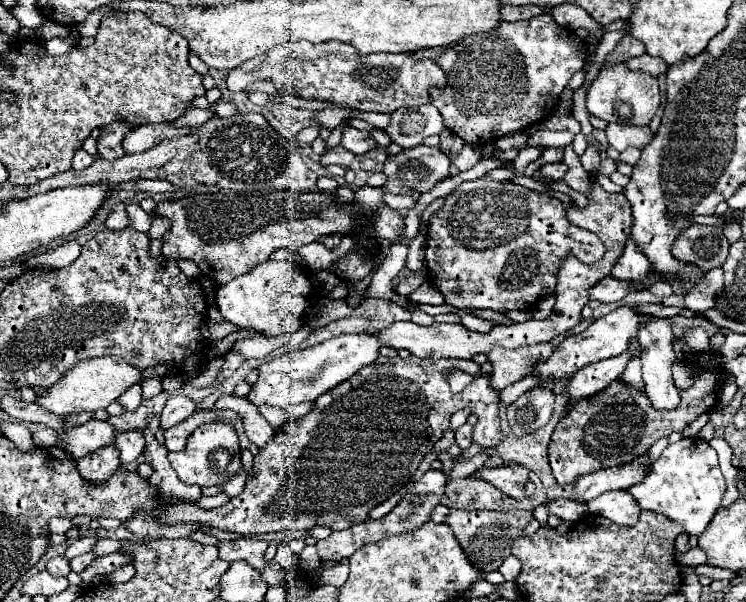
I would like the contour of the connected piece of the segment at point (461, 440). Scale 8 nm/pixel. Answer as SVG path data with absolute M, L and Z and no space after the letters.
M464 424L456 430L456 444L466 450L472 444L472 424Z

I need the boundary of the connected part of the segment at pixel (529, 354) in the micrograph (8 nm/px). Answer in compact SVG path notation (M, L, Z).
M532 344L532 346L516 348L516 350L504 350L496 346L496 350L488 354L494 366L494 372L490 376L490 386L496 388L496 392L500 392L506 386L522 380L534 370L534 364L548 360L554 350L556 346L552 344Z

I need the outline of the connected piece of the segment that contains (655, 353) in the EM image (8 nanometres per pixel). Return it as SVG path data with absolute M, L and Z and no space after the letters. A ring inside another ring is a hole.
M654 318L650 322L644 322L640 326L640 332L638 332L638 342L644 348L644 354L642 354L642 378L644 378L646 396L648 396L650 404L652 404L652 408L656 408L656 410L678 408L680 394L674 388L674 380L672 380L672 372L670 372L670 366L676 360L676 354L674 354L674 348L672 348L674 334L672 334L670 320L668 318Z

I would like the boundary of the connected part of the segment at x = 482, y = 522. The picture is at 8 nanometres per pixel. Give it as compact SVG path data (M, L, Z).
M450 510L446 516L444 524L448 524L462 546L462 552L466 552L466 558L482 572L494 572L500 568L500 562L504 562L510 556L510 544L526 524L532 520L532 512L526 510L510 510L510 512L492 512L492 510L476 510L476 512L466 512L466 510Z

